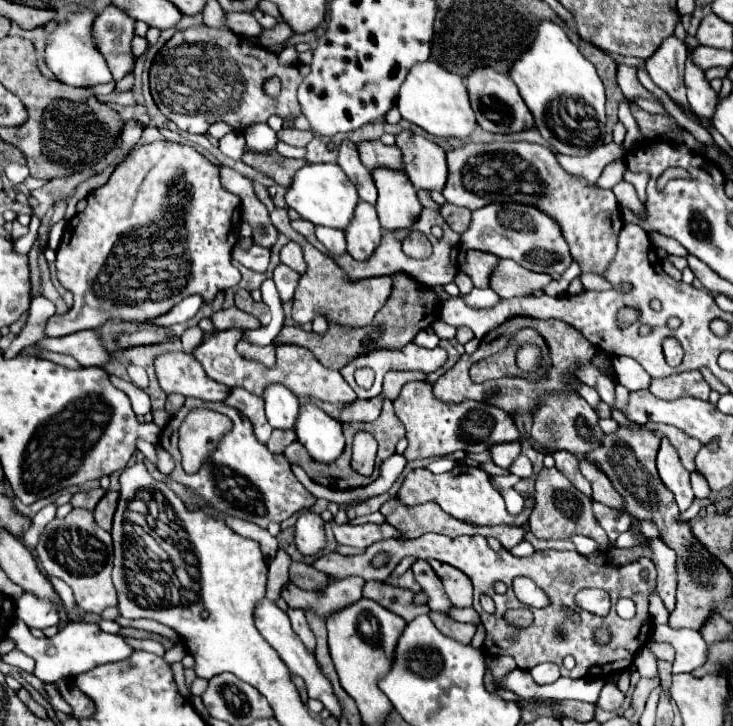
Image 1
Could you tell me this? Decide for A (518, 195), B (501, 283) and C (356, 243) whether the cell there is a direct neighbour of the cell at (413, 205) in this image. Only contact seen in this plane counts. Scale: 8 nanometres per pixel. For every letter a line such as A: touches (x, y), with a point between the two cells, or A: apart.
A: apart
B: apart
C: touches (378, 218)

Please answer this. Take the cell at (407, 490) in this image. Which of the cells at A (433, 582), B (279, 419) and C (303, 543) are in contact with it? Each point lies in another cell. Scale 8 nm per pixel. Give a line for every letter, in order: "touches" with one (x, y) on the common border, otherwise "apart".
A: apart
B: apart
C: apart

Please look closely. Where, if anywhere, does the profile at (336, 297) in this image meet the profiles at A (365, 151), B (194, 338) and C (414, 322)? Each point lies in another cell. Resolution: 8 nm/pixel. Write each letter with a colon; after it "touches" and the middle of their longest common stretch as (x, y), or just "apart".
A: apart
B: apart
C: touches (374, 314)

